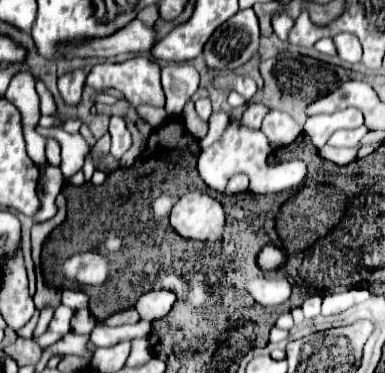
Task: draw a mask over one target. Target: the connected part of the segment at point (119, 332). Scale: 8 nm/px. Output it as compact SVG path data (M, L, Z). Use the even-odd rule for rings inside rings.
M140 321L136 325L94 327L90 341L96 347L111 347L123 341L136 339L136 337L148 337L148 335L150 335L150 323Z

